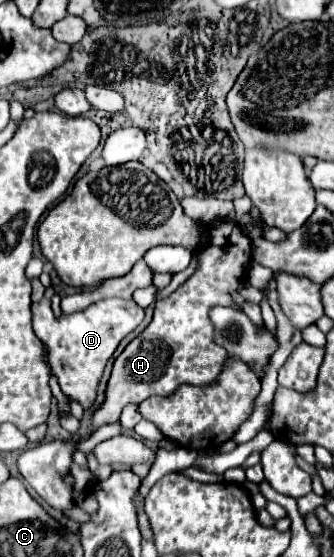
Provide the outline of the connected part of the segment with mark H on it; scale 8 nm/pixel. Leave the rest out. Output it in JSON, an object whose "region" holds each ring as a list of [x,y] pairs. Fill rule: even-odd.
{"region":[[[224,219],[214,221],[210,227],[210,243],[198,249],[198,271],[168,299],[156,301],[154,319],[150,325],[116,357],[104,391],[104,403],[92,415],[94,429],[118,423],[122,409],[130,403],[138,405],[154,395],[170,395],[182,383],[212,383],[218,377],[222,365],[228,361],[228,353],[220,345],[212,343],[214,331],[208,319],[208,311],[214,305],[236,305],[230,299],[230,293],[236,291],[236,285],[252,259],[252,241],[238,225]]]}

